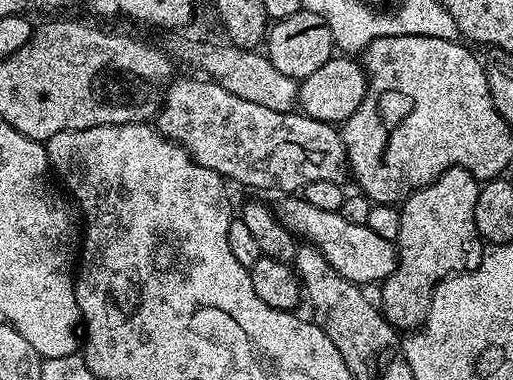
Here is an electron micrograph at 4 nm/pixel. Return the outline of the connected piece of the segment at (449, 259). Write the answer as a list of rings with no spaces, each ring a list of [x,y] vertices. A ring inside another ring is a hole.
[[[459,165],[447,169],[433,183],[422,185],[402,202],[401,231],[397,242],[399,264],[381,283],[382,312],[399,331],[414,331],[427,318],[427,308],[435,286],[445,277],[465,273],[479,266],[485,242],[479,236],[475,212],[481,183]],[[383,300],[383,305],[382,301]]]

